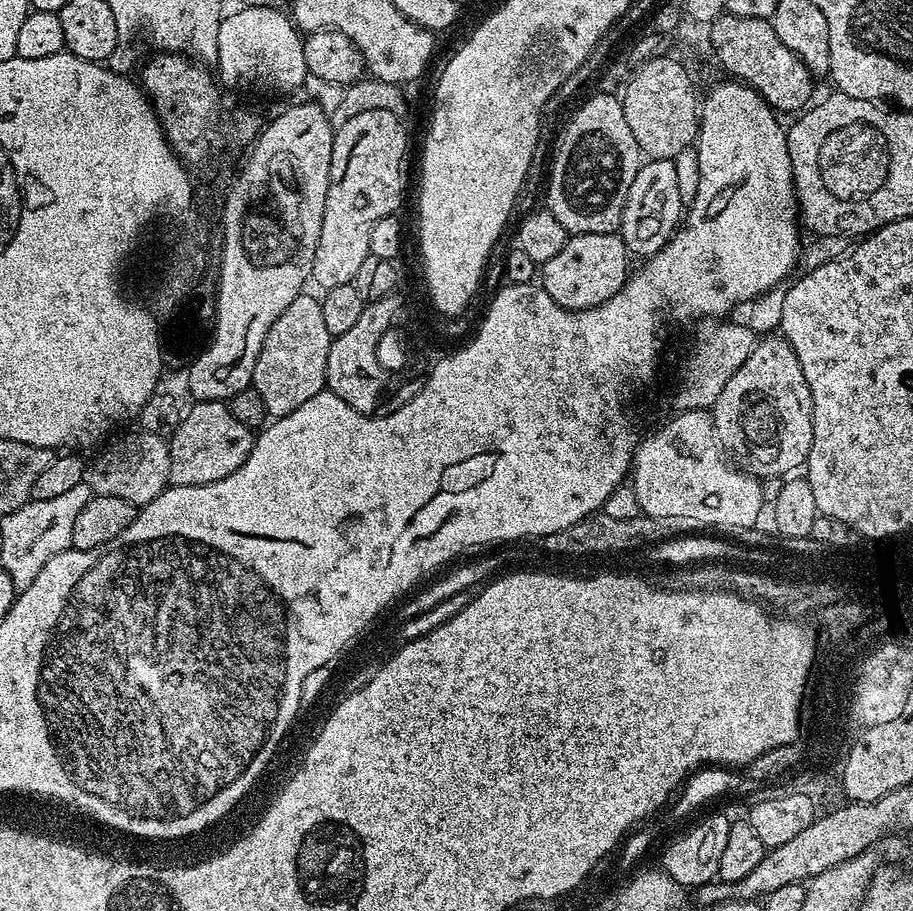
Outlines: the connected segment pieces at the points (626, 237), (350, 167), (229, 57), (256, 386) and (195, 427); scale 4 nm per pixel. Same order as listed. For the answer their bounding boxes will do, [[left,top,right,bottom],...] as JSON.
[[618,159,682,258],[311,109,408,289],[215,8,308,93],[250,294,332,418],[168,400,254,486]]

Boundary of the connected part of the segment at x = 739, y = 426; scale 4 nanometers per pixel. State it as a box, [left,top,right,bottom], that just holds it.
[710,334,814,478]

